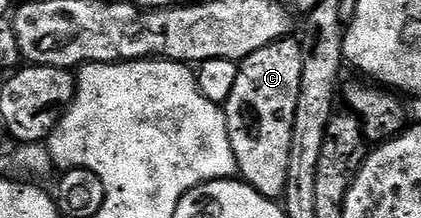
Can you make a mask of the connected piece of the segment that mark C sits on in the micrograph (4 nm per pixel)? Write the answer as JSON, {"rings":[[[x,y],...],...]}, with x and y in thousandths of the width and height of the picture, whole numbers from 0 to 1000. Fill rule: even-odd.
{"rings":[[[708,183],[651,188],[565,284],[563,381],[553,381],[553,417],[544,417],[534,514],[558,766],[565,807],[622,904],[663,913],[677,876],[677,821],[686,807],[686,656],[696,656],[696,528],[705,528],[705,436],[715,436],[717,284],[720,216]]]}

